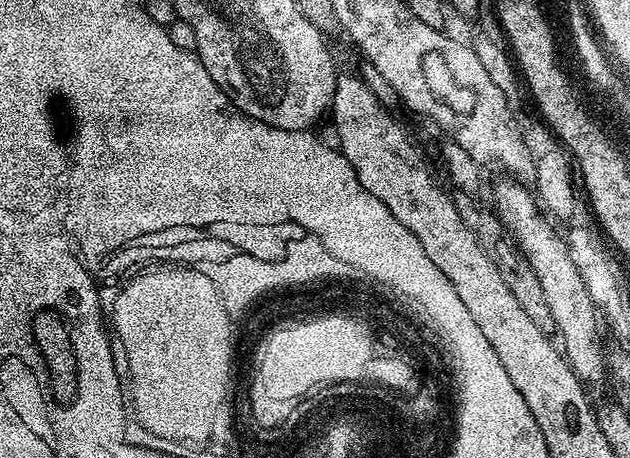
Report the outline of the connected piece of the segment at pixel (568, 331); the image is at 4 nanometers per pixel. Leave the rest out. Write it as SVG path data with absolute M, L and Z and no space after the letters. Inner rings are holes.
M503 177L496 185L493 210L536 273L535 281L540 283L545 295L554 330L559 330L559 335L563 338L561 350L568 365L575 371L575 376L585 385L599 383L602 379L604 382L607 375L607 355L603 351L602 341L599 340L601 315L593 297L589 297L589 289L585 289L585 277L581 277L577 265L573 265L573 257L564 236L558 235L547 224L548 216L541 210L536 196L514 178Z

